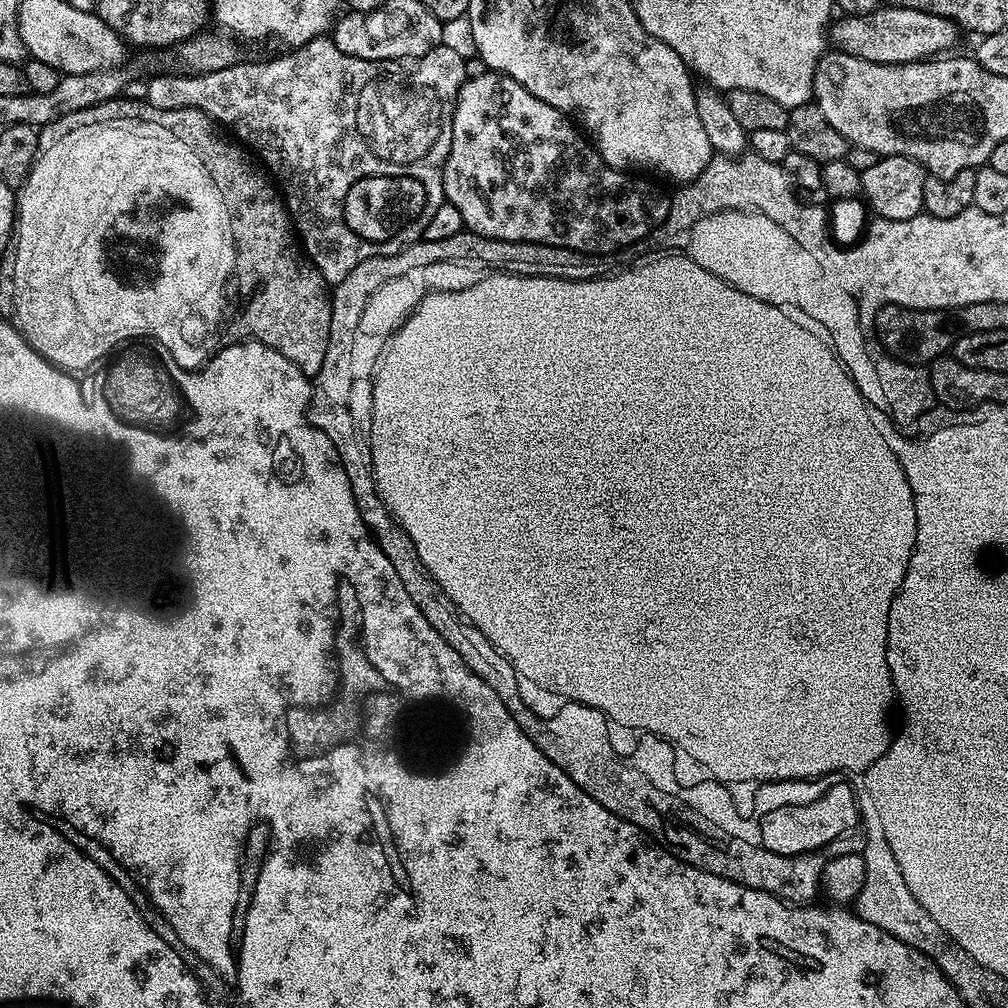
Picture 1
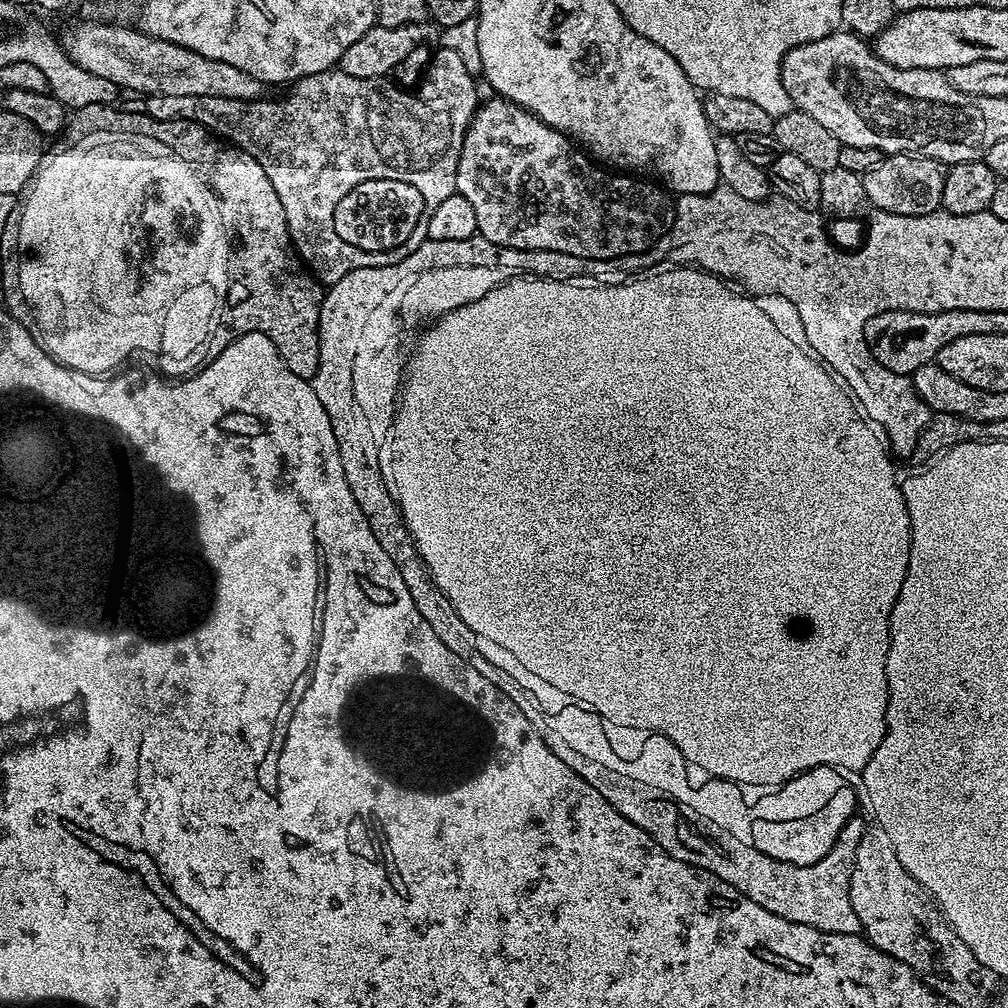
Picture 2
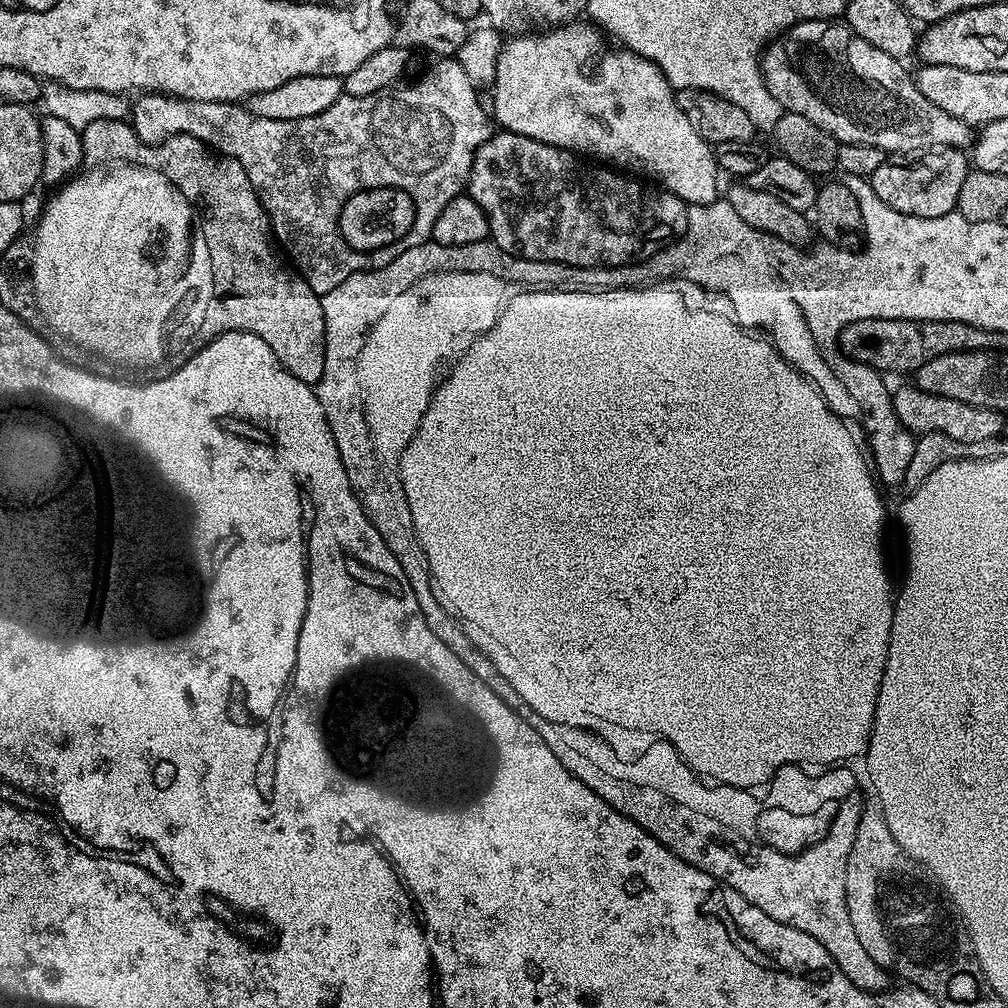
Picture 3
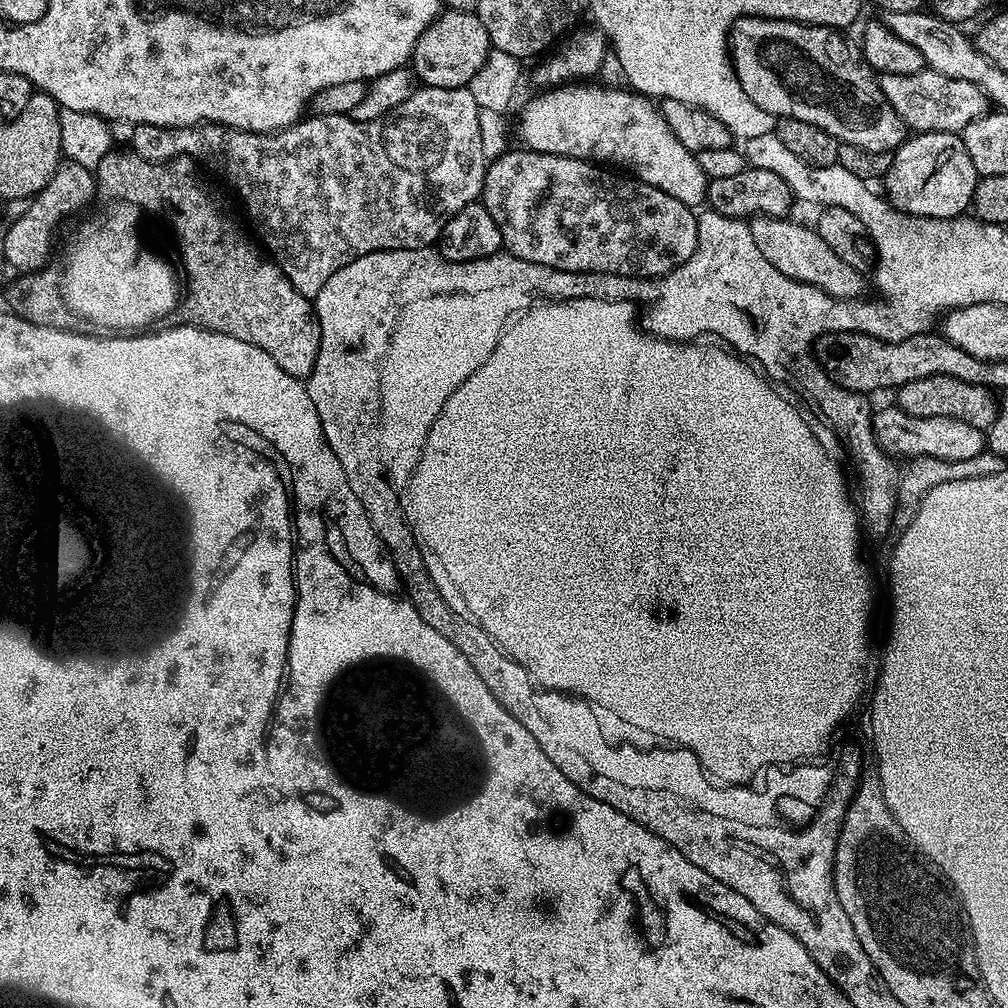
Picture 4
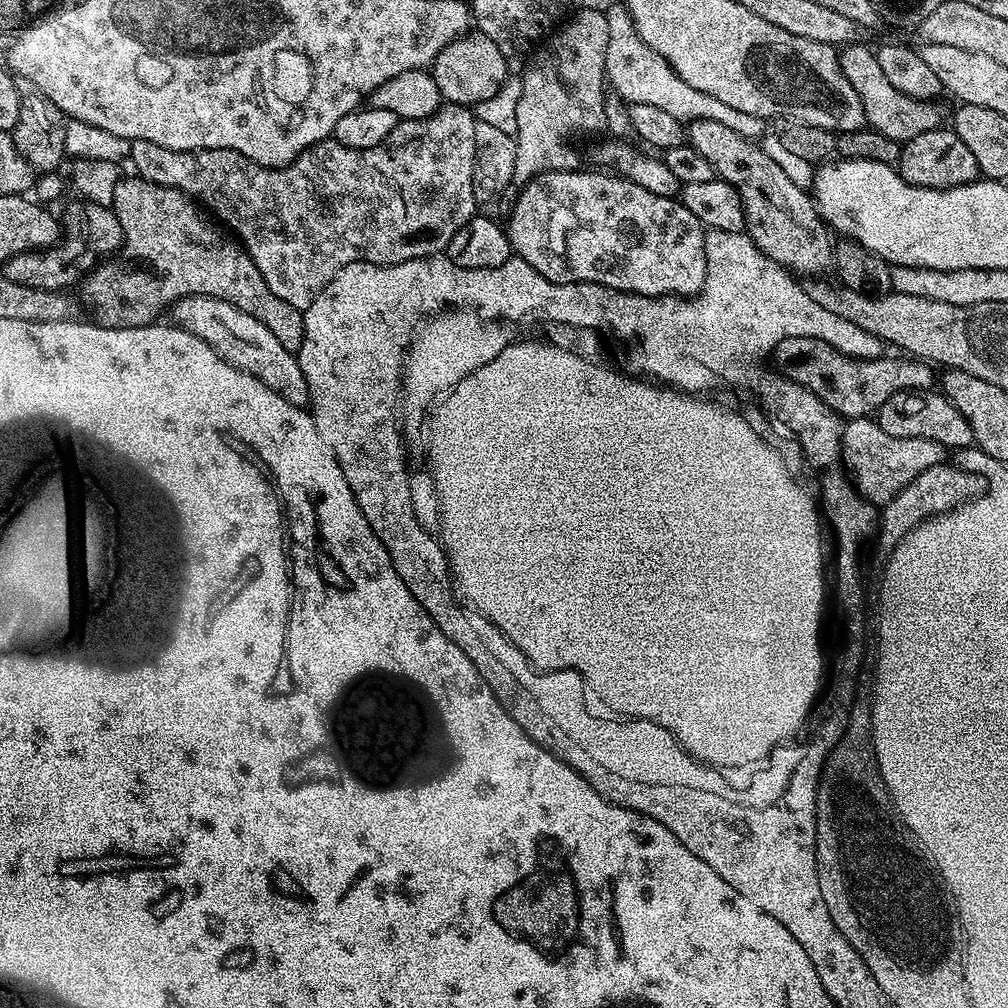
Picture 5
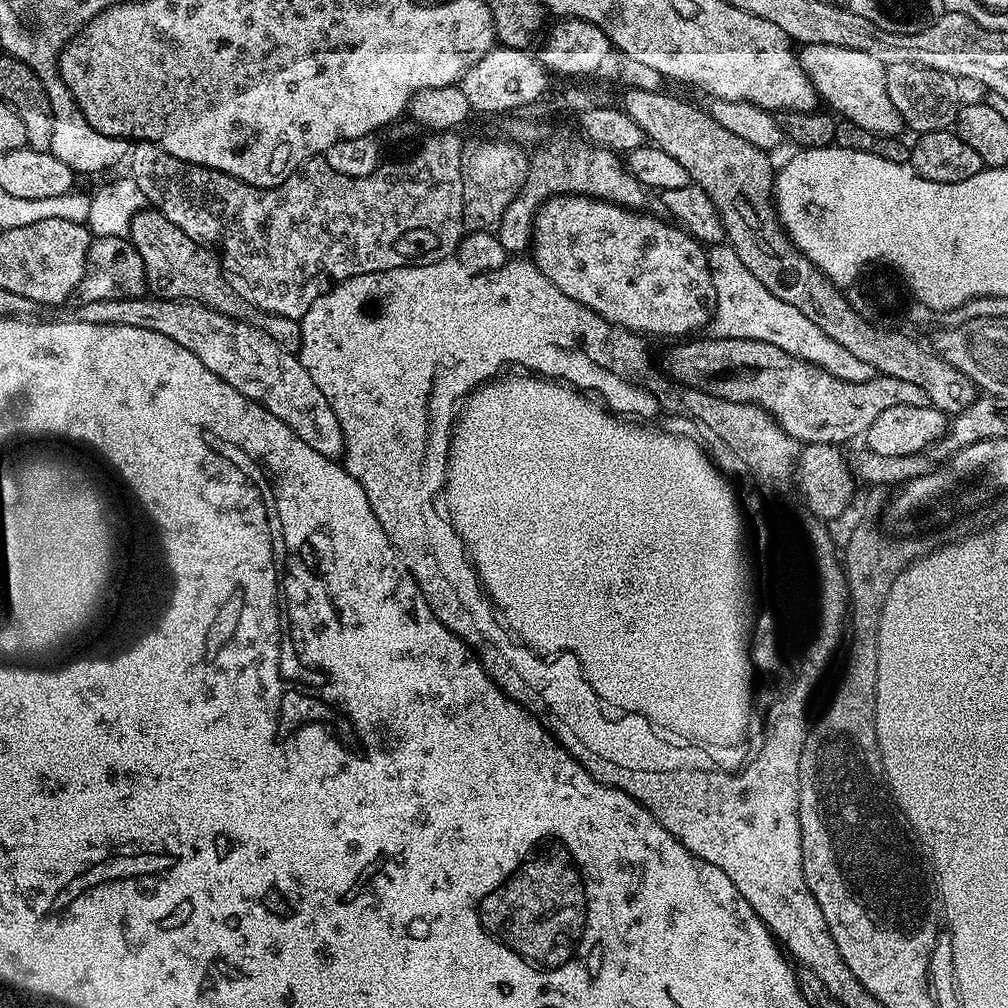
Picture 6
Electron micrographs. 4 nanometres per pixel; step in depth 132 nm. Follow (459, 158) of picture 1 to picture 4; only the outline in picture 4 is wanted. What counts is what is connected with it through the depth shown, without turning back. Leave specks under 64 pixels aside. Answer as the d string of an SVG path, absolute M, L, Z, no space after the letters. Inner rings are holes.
M523 146L493 159L484 170L482 203L490 218L498 222L506 251L554 270L605 272L633 278L659 278L677 264L686 263L698 242L697 213L654 186L607 170L612 171L573 156L531 152Z

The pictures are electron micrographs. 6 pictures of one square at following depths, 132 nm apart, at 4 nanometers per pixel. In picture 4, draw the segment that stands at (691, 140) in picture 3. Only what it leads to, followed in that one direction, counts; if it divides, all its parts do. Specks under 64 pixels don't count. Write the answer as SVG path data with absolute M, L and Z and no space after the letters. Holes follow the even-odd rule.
M565 82L558 88L537 91L537 96L520 112L523 147L542 154L558 154L589 162L617 164L612 166L631 174L644 184L670 194L670 198L678 198L678 202L688 208L699 209L705 203L709 179L702 166L698 166L696 153L686 150L686 146L682 146L678 138L674 138L674 130L666 126L666 122L660 117L659 107L649 97L642 96L635 90L627 91L615 92L612 88L599 88L596 82Z

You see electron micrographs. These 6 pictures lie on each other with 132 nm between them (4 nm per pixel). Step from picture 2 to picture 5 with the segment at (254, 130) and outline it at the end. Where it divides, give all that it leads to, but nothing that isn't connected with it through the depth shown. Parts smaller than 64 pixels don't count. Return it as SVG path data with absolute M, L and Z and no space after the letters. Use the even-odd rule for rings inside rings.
M448 104L441 106L432 116L424 117L421 120L401 119L391 135L387 136L378 146L365 152L350 150L346 146L337 144L335 139L329 138L312 148L307 148L297 160L293 160L284 168L263 168L253 164L244 156L239 156L229 148L202 150L201 152L179 152L178 150L166 150L166 146L158 146L158 142L133 140L130 164L136 167L134 172L137 177L149 180L159 187L175 189L201 205L204 203L225 224L220 223L225 229L231 230L230 228L233 228L237 232L235 235L238 237L239 243L254 262L258 274L262 274L270 294L282 298L282 302L286 302L290 306L303 310L310 306L310 302L314 302L317 294L328 285L330 278L334 278L334 274L338 274L338 270L342 270L342 266L350 266L359 260L366 264L397 264L423 256L439 256L447 249L450 238L454 238L454 234L458 234L460 227L474 214L472 171L475 162L474 128L476 122L475 115L467 107Z

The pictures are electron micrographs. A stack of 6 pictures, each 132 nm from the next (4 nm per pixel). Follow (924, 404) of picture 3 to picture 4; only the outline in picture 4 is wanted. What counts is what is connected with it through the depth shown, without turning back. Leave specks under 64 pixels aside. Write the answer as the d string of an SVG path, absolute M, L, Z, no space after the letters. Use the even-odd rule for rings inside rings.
M895 406L876 408L872 413L872 430L880 447L893 458L915 458L929 456L930 458L946 458L961 460L974 458L974 454L985 451L985 429L970 426L958 418L945 416L915 416L906 414L906 410Z

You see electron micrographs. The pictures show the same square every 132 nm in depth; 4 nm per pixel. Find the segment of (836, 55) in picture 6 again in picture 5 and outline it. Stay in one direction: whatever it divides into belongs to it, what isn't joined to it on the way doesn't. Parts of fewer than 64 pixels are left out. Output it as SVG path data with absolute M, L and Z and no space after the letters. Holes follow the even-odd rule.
M853 42L841 47L838 52L840 69L850 86L858 94L861 106L864 107L864 119L870 125L872 131L886 134L886 138L894 138L901 142L907 142L918 138L918 134L929 132L941 127L940 112L936 106L929 106L925 101L915 100L890 86L882 66L878 66L878 58L875 51L861 42Z

